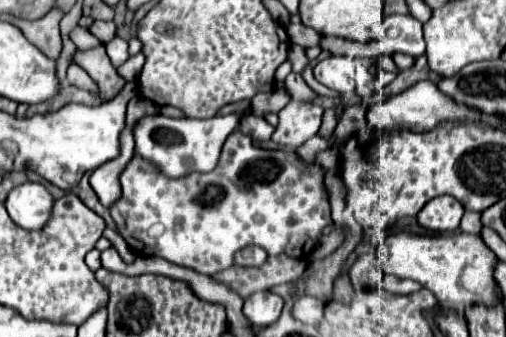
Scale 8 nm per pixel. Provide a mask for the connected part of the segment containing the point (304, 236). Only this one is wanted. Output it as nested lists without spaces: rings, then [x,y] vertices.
[[[234,131],[222,147],[216,169],[208,173],[190,173],[186,177],[170,179],[160,173],[154,163],[134,155],[120,173],[122,195],[110,205],[110,215],[118,233],[136,255],[156,255],[174,265],[206,275],[232,267],[234,253],[248,245],[258,245],[268,255],[284,253],[288,257],[308,259],[318,245],[322,229],[332,223],[322,177],[324,169],[320,165],[302,161],[294,151],[260,149],[250,141],[250,137]]]

